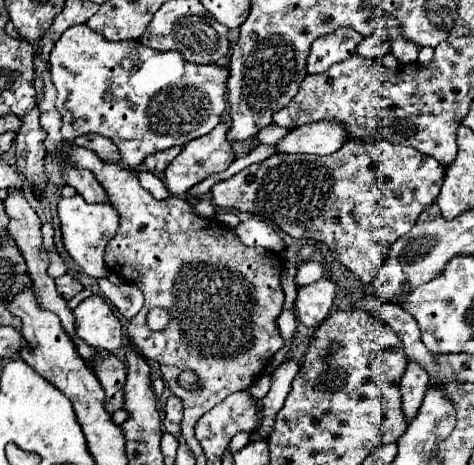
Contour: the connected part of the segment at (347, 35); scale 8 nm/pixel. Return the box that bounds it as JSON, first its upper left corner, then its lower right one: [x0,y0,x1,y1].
[307,28,363,74]

